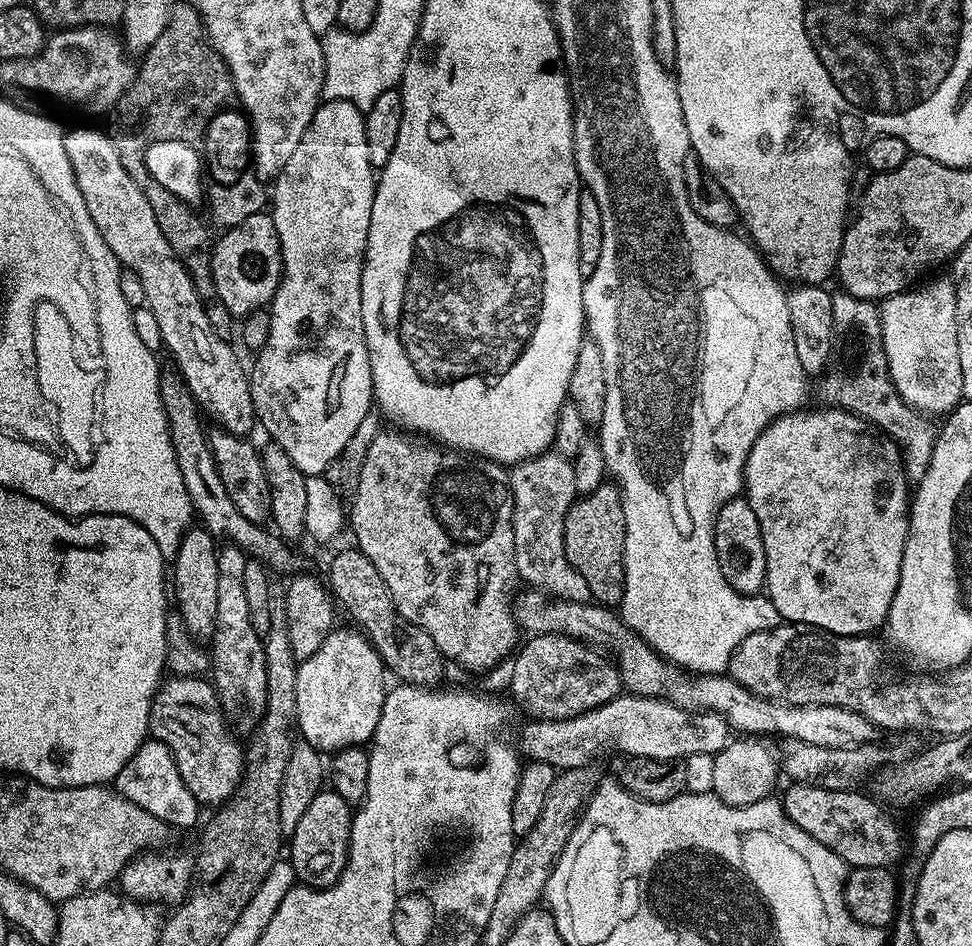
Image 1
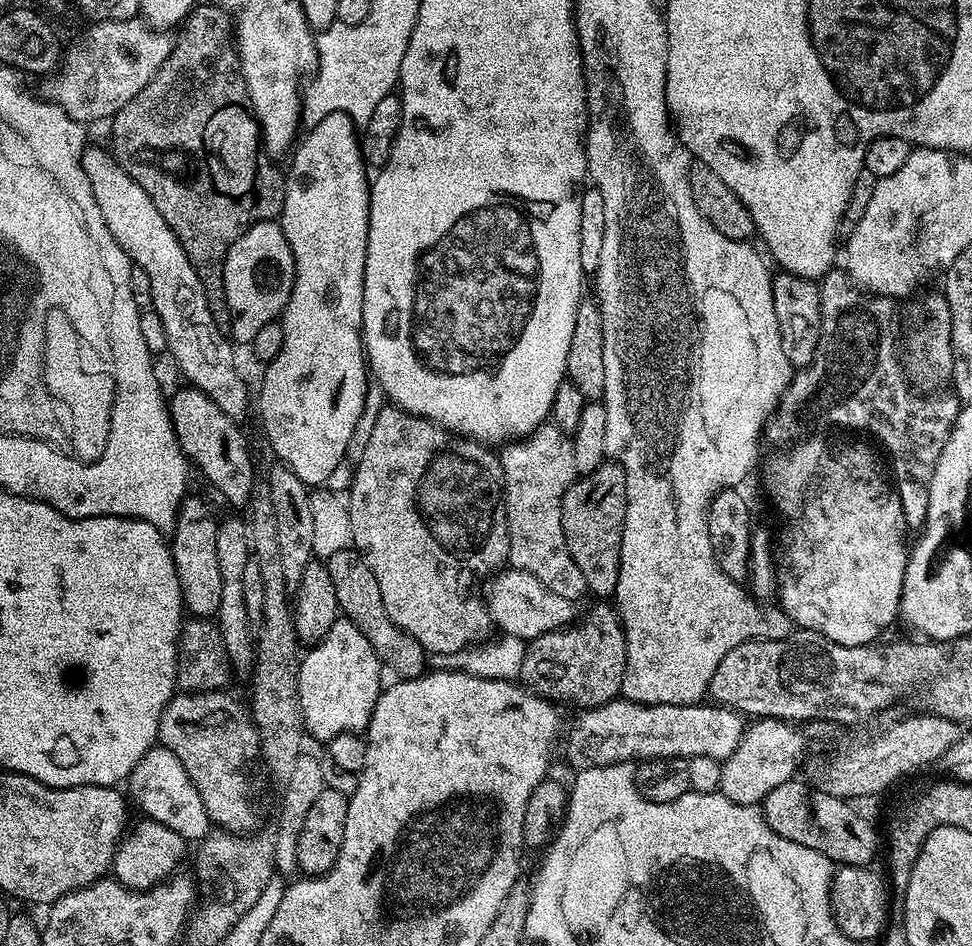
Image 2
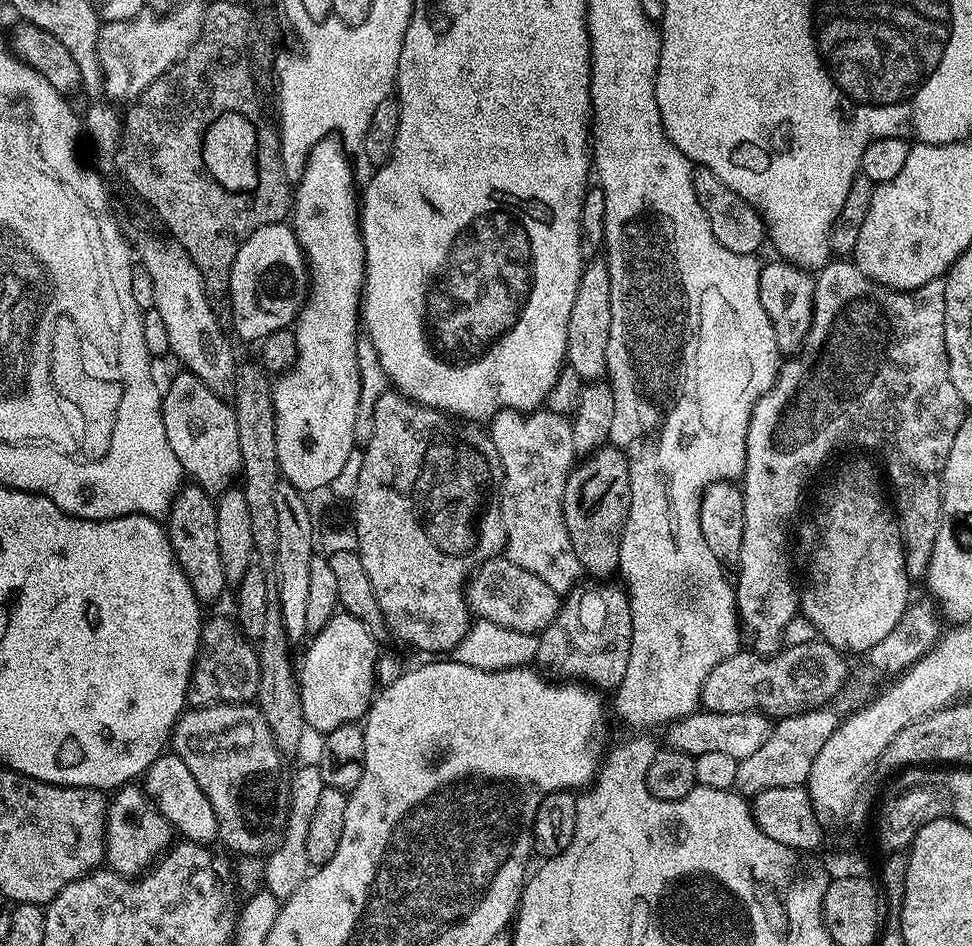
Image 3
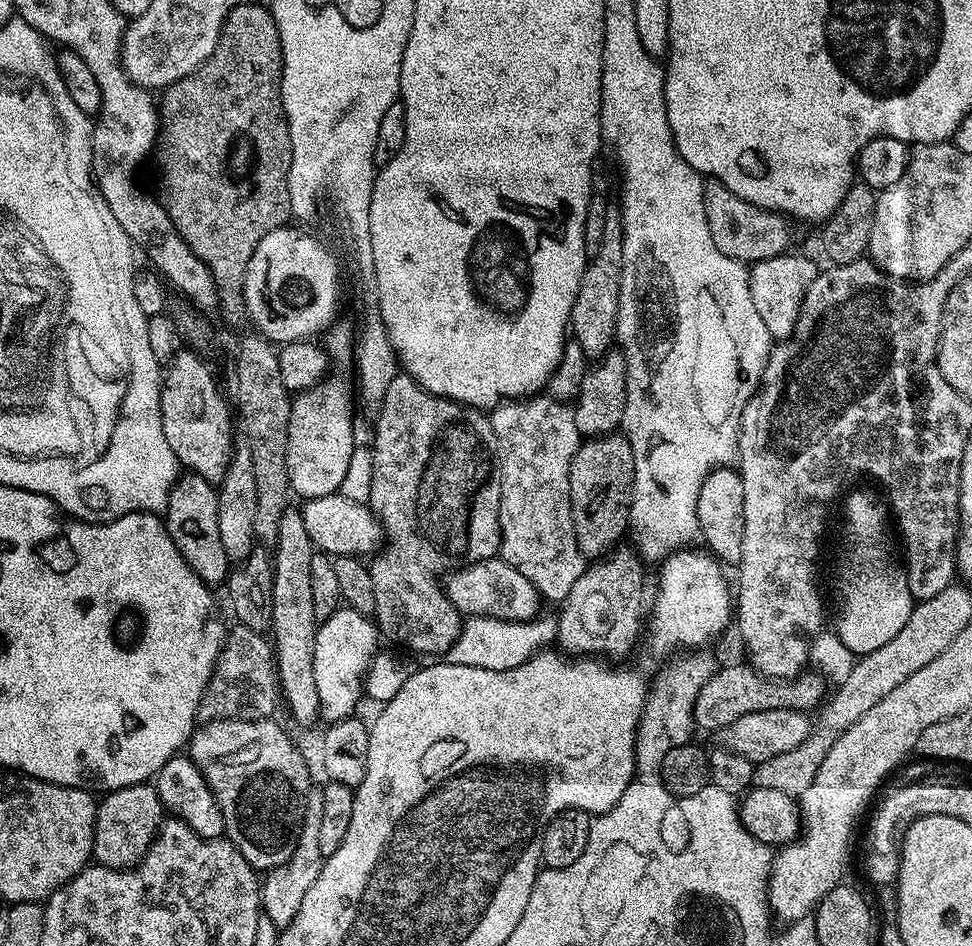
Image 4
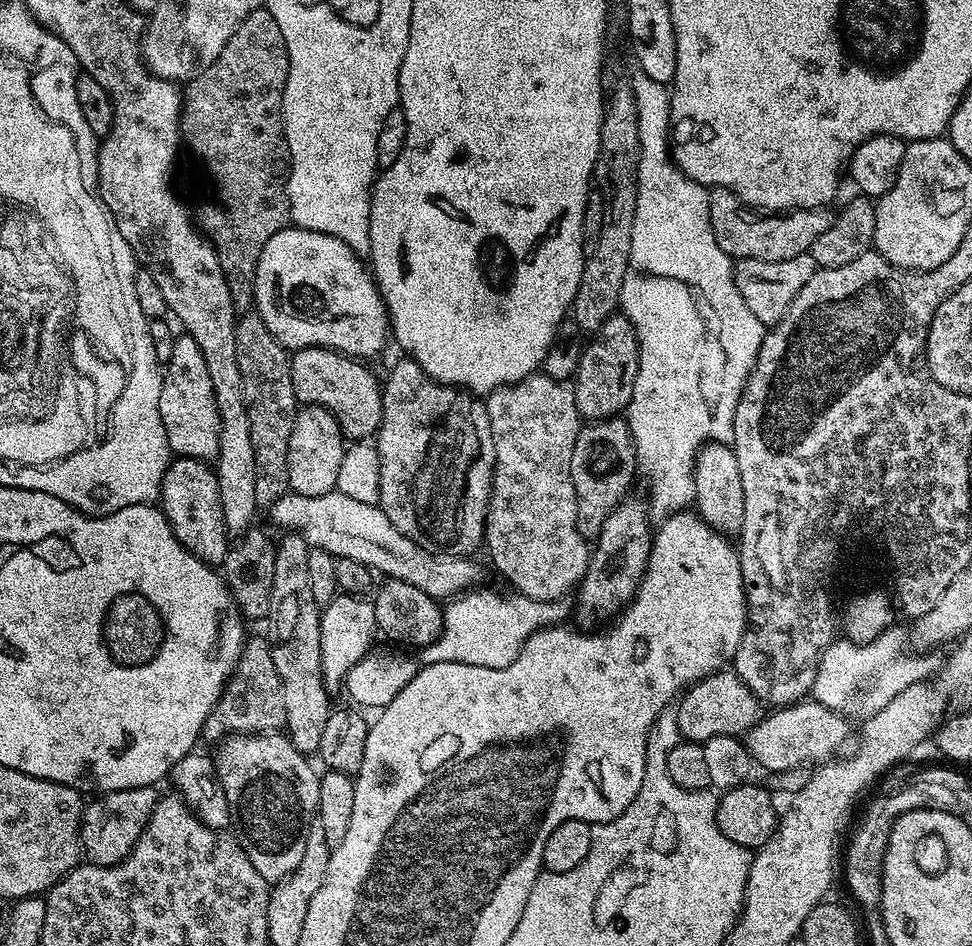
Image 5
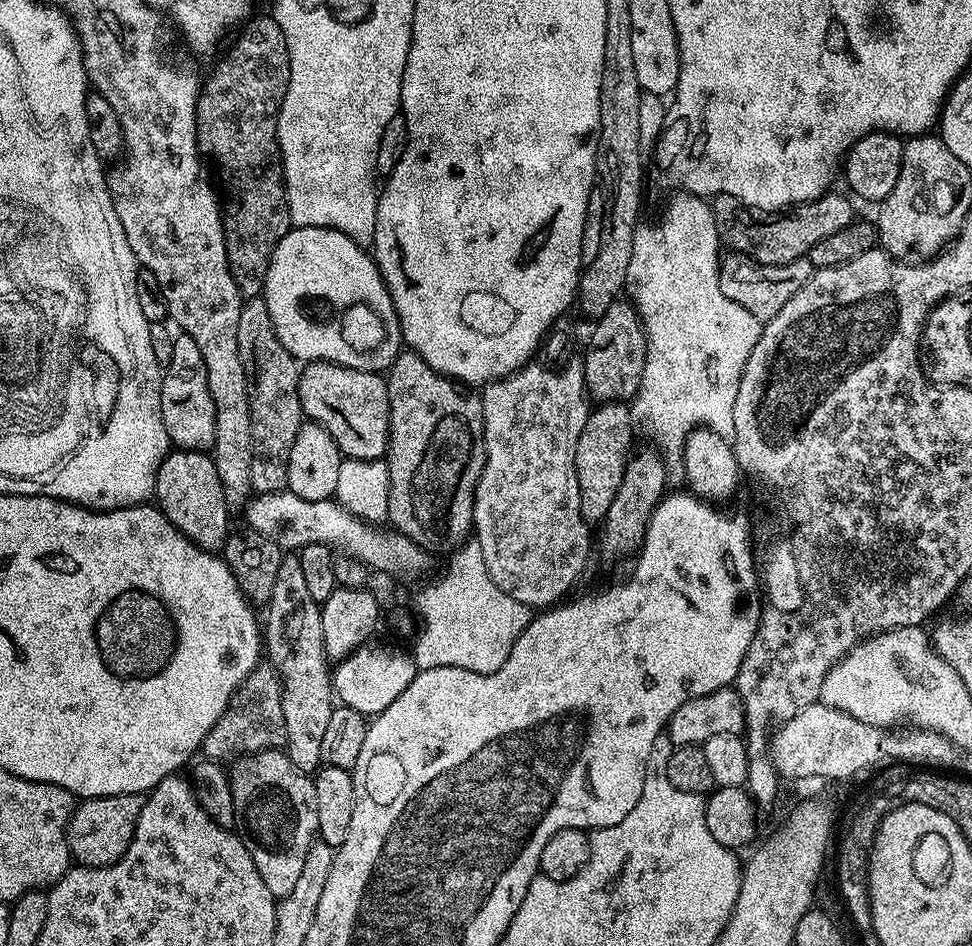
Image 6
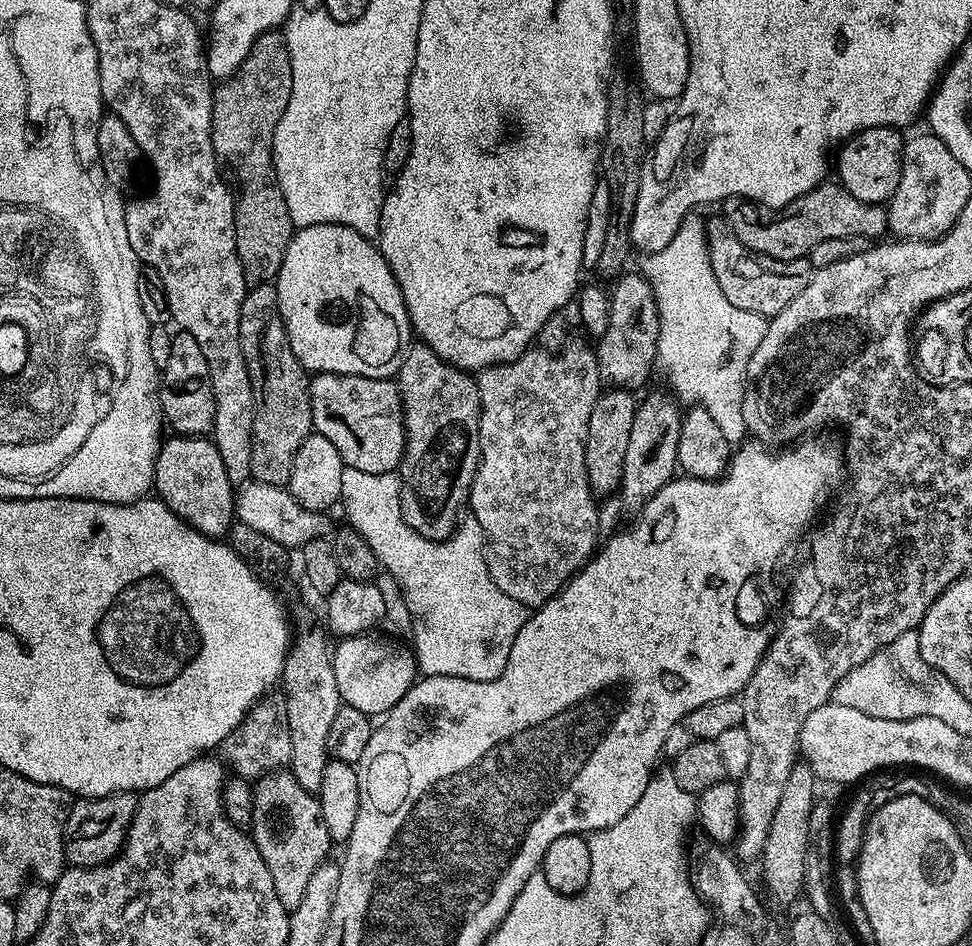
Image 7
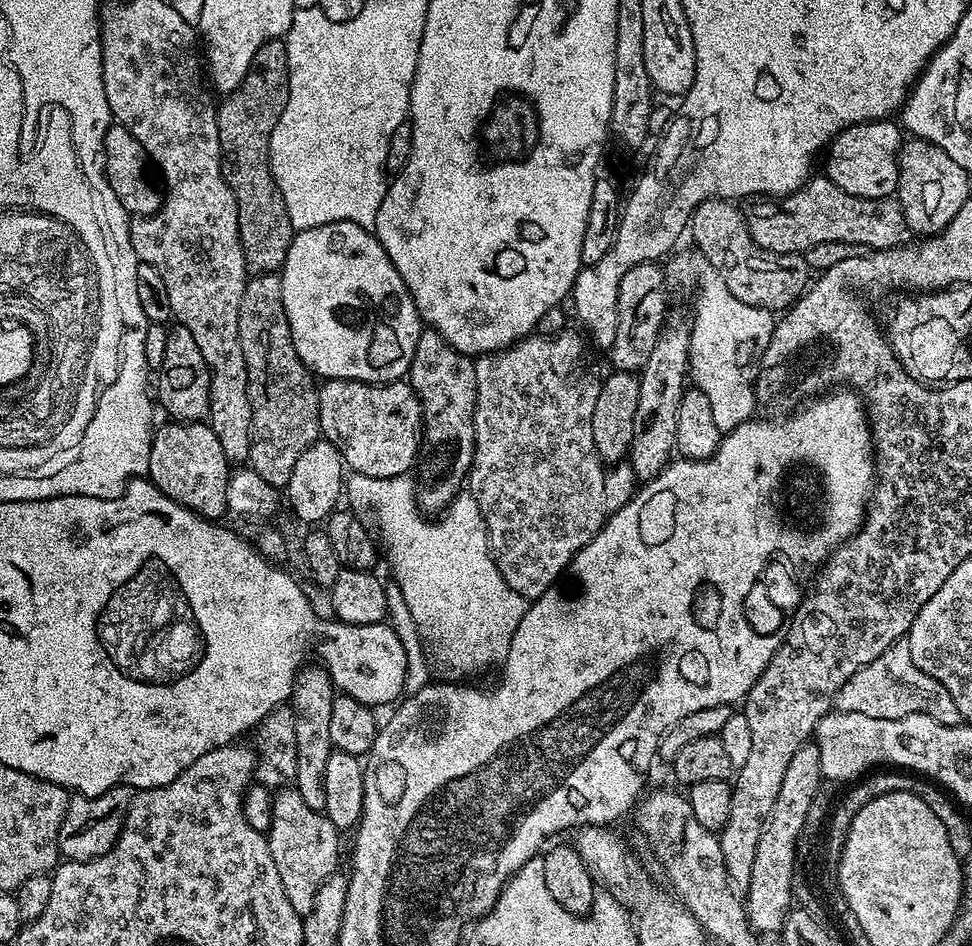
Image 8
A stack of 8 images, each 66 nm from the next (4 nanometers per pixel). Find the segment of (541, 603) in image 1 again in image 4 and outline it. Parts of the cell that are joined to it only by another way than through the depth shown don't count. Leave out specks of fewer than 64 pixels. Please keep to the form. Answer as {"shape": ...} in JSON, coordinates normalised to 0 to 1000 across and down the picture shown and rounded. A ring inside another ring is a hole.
{"shape":[[[513,590],[493,592],[487,596],[476,597],[468,601],[461,611],[461,617],[459,613],[460,628],[465,633],[465,638],[475,649],[507,651],[513,655],[549,655],[557,650],[556,637],[558,637],[558,631],[556,625],[545,615],[545,611],[541,611],[541,607],[533,607],[533,603],[529,603],[529,598],[525,598]]]}

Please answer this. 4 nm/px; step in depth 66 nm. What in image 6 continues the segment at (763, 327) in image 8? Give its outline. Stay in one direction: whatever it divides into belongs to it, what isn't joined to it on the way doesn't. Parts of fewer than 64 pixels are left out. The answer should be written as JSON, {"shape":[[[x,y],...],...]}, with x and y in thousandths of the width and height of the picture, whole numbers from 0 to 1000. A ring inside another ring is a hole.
{"shape":[[[701,202],[700,207],[695,207],[683,220],[683,229],[676,237],[671,237],[668,241],[663,239],[655,240],[652,247],[652,264],[648,268],[648,285],[646,286],[646,299],[644,301],[645,312],[658,332],[663,340],[663,352],[667,355],[665,362],[665,387],[660,387],[660,404],[656,408],[652,422],[648,430],[652,437],[653,443],[663,447],[663,452],[668,457],[667,461],[674,469],[674,473],[681,479],[686,494],[693,497],[701,494],[704,485],[704,468],[710,458],[715,452],[725,450],[739,459],[753,463],[755,462],[755,421],[759,421],[759,404],[763,400],[763,391],[767,387],[767,378],[772,378],[772,370],[776,370],[776,362],[780,362],[784,340],[772,328],[759,323],[747,311],[743,309],[741,301],[741,276],[743,274],[743,255],[733,225],[731,215],[725,208],[712,207],[710,204]]]}

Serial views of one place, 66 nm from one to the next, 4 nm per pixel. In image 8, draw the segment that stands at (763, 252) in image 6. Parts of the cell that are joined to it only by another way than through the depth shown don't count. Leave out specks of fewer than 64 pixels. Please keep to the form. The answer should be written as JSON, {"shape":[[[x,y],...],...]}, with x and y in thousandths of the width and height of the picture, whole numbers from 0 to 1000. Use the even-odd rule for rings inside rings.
{"shape":[[[848,184],[836,185],[831,193],[812,207],[771,207],[764,212],[763,223],[772,252],[776,252],[781,262],[802,271],[814,266],[825,268],[833,264],[833,260],[842,260],[842,256],[886,258],[890,264],[925,262],[936,249],[925,210],[918,207],[883,209],[870,205],[870,201],[858,197]]]}

